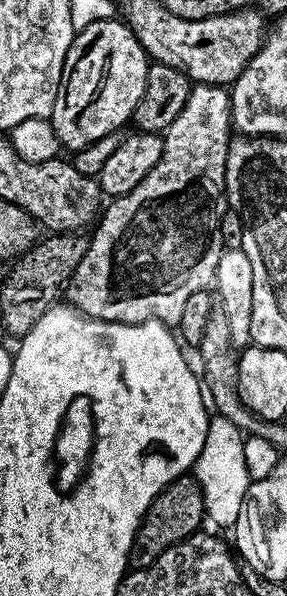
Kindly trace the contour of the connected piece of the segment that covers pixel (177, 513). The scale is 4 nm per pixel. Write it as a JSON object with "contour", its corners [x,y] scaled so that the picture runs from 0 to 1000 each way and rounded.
{"contour":[[[662,795],[627,797],[530,841],[498,862],[456,916],[453,950],[481,955],[533,948],[533,941],[547,941],[547,935],[561,935],[575,921],[683,896],[704,886],[693,884],[704,878],[714,878],[704,820],[686,804]]]}

